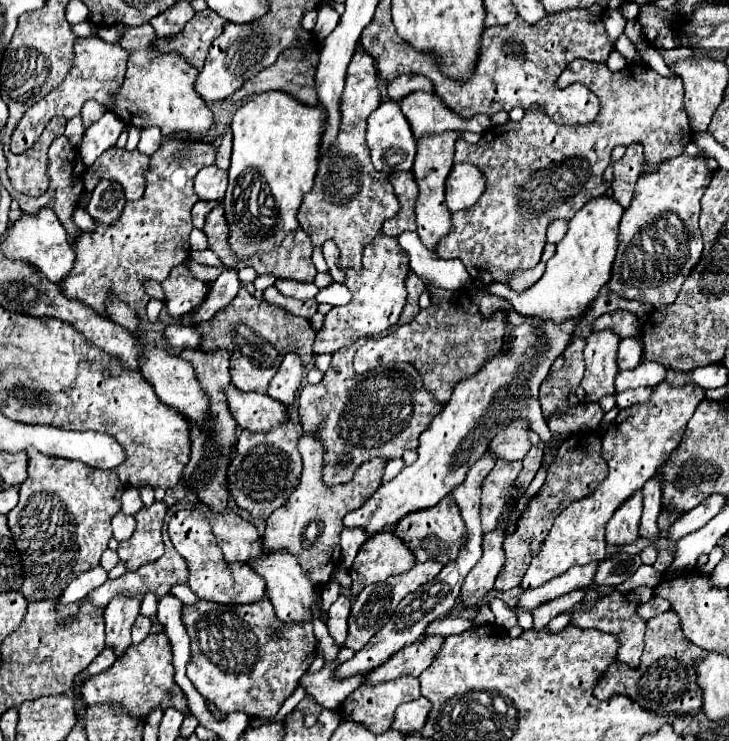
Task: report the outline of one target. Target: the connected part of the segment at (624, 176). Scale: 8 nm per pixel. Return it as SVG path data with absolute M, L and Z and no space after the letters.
M633 143L627 147L627 153L621 161L613 165L613 197L625 209L633 199L633 187L639 179L643 167L643 145Z

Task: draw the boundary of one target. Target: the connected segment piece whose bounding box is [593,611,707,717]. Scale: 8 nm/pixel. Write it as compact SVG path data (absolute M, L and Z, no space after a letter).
M665 611L647 621L645 649L639 667L629 667L619 661L611 663L599 677L593 695L599 701L611 699L613 695L627 695L651 713L693 717L699 713L703 703L703 695L699 695L699 687L695 685L695 659L703 659L703 655L707 655L707 651L685 639L679 627L679 617L673 611Z

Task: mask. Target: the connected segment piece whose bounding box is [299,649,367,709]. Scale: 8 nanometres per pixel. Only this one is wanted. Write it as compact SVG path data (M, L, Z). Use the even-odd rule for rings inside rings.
M339 649L337 657L329 663L325 663L321 667L321 671L317 671L317 673L307 671L299 681L301 687L307 691L307 695L311 699L315 699L315 703L319 703L323 709L337 709L339 703L343 703L343 699L347 699L347 695L353 693L367 677L367 673L359 673L353 677L337 679L335 671L347 659L351 659L351 651Z

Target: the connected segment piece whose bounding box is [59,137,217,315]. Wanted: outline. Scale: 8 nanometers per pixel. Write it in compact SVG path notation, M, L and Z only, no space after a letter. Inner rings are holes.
M167 137L161 147L149 157L149 169L145 173L145 193L141 199L125 203L119 223L103 227L95 223L95 233L81 233L75 251L75 267L71 275L59 283L63 293L71 299L79 299L105 315L105 301L109 295L117 295L137 315L143 315L147 307L145 281L167 279L171 267L183 263L189 257L189 233L191 207L199 201L193 191L193 179L199 169L215 163L217 149L199 139L175 139Z

